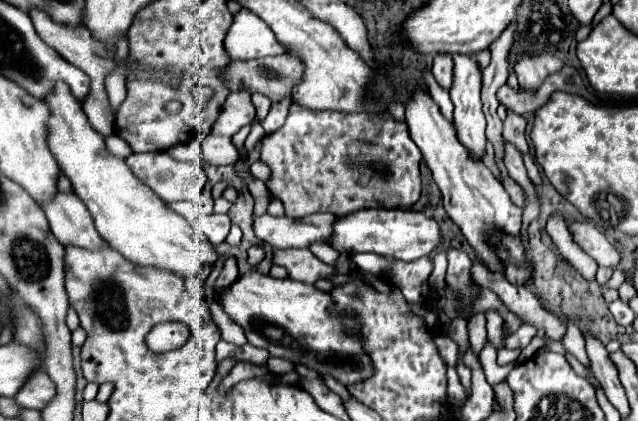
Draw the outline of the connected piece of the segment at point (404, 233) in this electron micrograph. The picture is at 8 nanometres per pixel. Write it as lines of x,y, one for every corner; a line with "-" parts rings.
365,208
341,216
333,226
333,240
329,242
337,252
373,252
385,258
397,258
413,262
439,250
443,244
443,232
439,222
425,212
415,210
377,210

